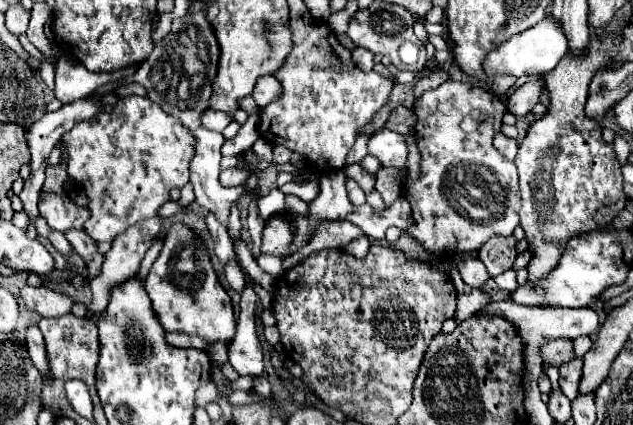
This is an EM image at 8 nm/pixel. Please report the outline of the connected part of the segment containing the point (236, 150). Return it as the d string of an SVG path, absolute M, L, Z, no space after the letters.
M257 113L249 115L249 117L247 117L247 121L245 121L245 125L241 125L239 133L237 133L233 139L225 141L225 145L223 145L223 149L221 149L221 151L223 151L223 155L241 155L243 151L251 149L251 147L253 147L253 143L259 139L257 123L259 123Z

